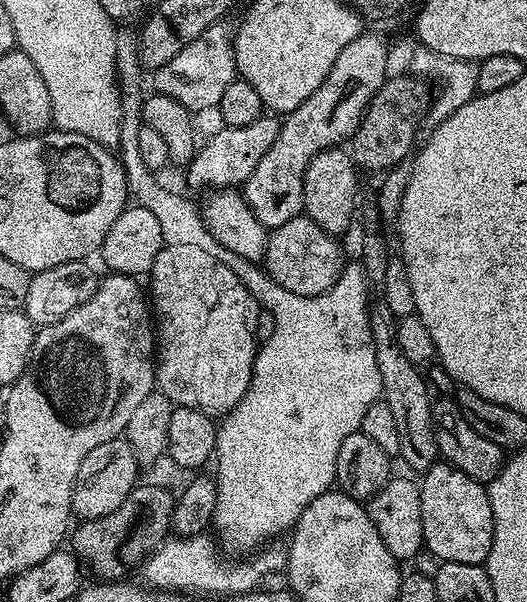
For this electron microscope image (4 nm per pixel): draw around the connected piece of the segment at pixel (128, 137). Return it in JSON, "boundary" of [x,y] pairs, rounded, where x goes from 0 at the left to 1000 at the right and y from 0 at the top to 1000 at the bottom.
{"boundary":[[[230,48],[220,58],[220,135],[228,146],[228,239],[224,261],[235,274],[235,291],[243,307],[243,321],[256,341],[277,346],[300,365],[307,377],[307,392],[321,409],[355,405],[374,409],[397,425],[406,425],[414,439],[429,439],[459,465],[459,472],[474,485],[488,510],[520,525],[520,551],[497,568],[488,580],[486,596],[478,606],[478,630],[452,671],[416,696],[410,711],[410,752],[406,756],[406,792],[410,797],[410,836],[402,859],[408,879],[417,879],[414,900],[427,915],[442,914],[442,922],[463,924],[484,917],[503,905],[522,887],[552,882],[565,857],[603,824],[632,812],[641,771],[641,744],[649,744],[649,731],[683,713],[694,691],[694,678],[702,671],[723,666],[725,618],[717,618],[713,580],[706,570],[706,530],[702,527],[702,493],[696,482],[702,470],[691,460],[691,449],[681,434],[668,432],[653,444],[641,465],[619,485],[603,492],[565,492],[558,485],[543,485],[535,472],[522,468],[509,450],[488,437],[467,432],[467,425],[452,425],[452,419],[436,419],[436,412],[414,405],[406,392],[387,377],[387,362],[380,355],[380,342],[361,331],[317,316],[302,302],[298,291],[269,272],[269,259],[262,254],[262,213],[269,208],[266,181],[273,171],[266,156],[266,73],[256,55]]]}

